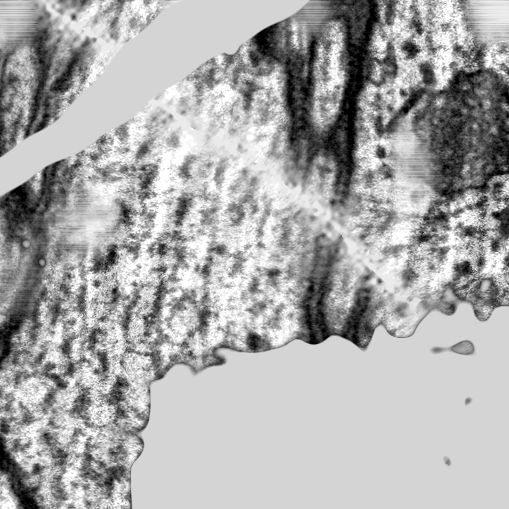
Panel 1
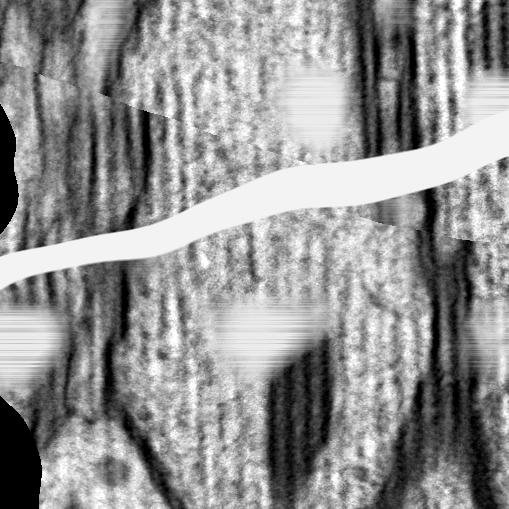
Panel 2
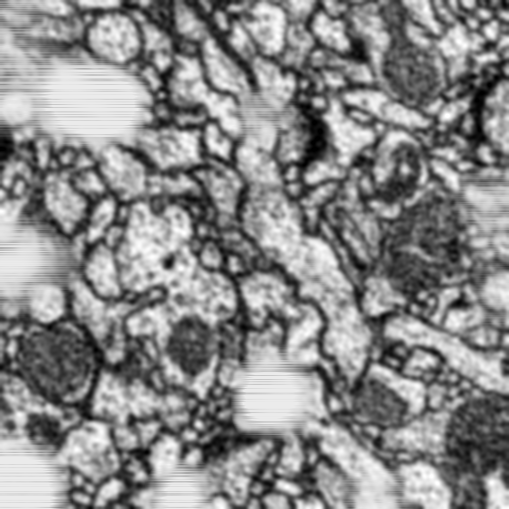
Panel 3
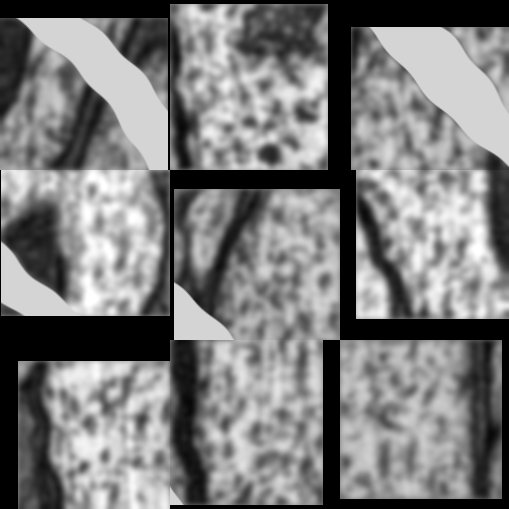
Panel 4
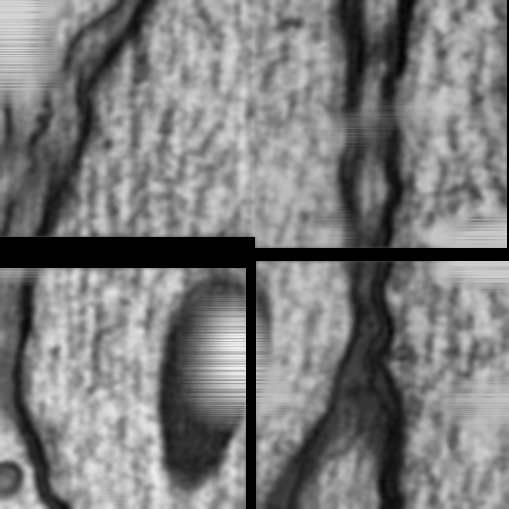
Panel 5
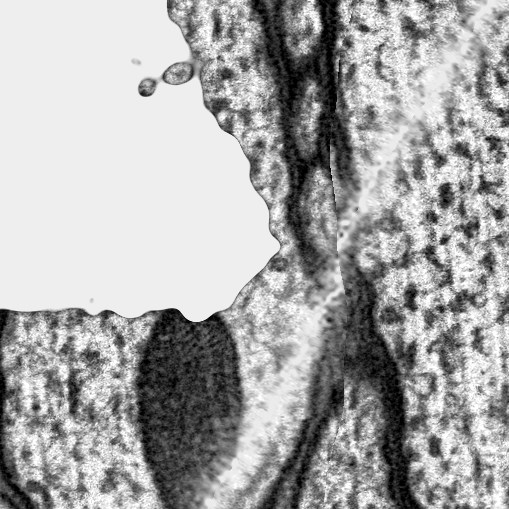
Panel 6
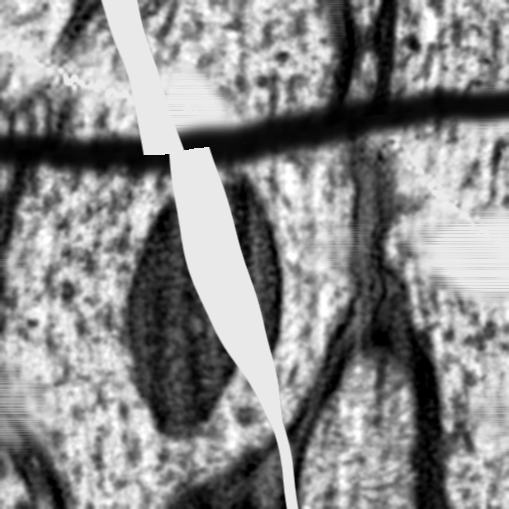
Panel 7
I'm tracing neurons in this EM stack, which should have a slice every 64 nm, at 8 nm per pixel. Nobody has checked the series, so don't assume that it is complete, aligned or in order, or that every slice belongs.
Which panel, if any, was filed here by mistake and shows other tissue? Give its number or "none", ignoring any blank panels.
3

